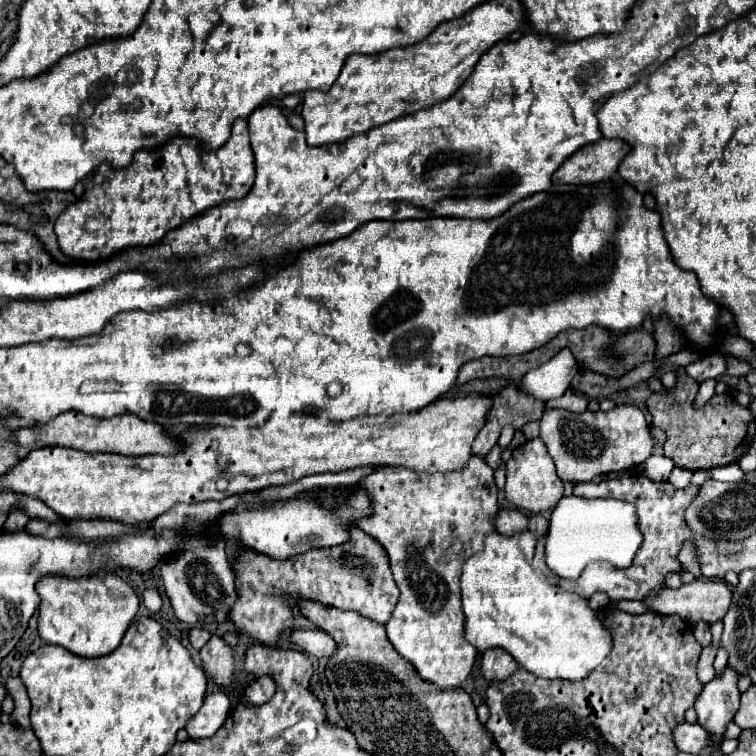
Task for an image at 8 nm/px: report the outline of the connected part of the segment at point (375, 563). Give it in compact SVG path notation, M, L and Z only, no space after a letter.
M352 528L350 534L350 542L344 546L310 550L300 558L290 558L284 562L266 558L264 554L256 554L248 548L238 548L238 556L232 564L240 594L236 608L232 608L230 614L234 628L240 634L250 634L264 644L274 644L294 626L290 606L280 598L282 594L286 594L292 602L300 596L326 606L336 606L340 610L356 610L374 622L386 624L398 602L398 586L392 578L388 556L384 548L360 528Z

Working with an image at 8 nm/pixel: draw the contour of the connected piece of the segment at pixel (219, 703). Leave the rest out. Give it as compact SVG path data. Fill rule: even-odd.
M212 692L206 694L202 708L196 712L196 716L188 718L188 724L184 726L190 738L206 738L212 736L228 718L230 714L230 700L224 692Z

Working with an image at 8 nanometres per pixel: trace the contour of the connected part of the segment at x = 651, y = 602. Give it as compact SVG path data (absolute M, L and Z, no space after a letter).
M696 578L690 584L682 584L678 590L664 586L656 598L648 598L644 604L658 610L658 614L678 614L688 624L696 624L698 620L714 624L728 612L730 598L726 582Z

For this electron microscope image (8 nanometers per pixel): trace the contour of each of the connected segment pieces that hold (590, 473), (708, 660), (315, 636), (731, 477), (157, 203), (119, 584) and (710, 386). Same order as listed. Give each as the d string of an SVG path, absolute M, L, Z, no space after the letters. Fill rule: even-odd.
M620 404L608 412L584 410L580 414L546 408L540 420L540 438L544 440L548 454L556 464L558 476L564 482L586 482L600 474L638 466L652 454L654 448L642 410L628 404Z
M710 645L702 649L697 664L697 676L701 683L706 684L715 677L715 669L713 667L715 656L719 646Z
M292 628L290 630L290 642L296 644L302 652L312 654L316 658L330 658L330 654L336 650L336 644L332 638L320 630L302 630L302 628Z
M728 464L728 466L722 466L722 468L710 468L710 474L712 474L712 478L716 478L716 480L726 480L726 482L748 482L746 474L744 474L740 468L736 468L734 464Z
M236 120L230 140L218 150L199 152L199 146L194 138L176 136L160 148L138 150L126 168L108 168L108 162L102 162L84 194L54 224L60 250L82 262L106 260L124 248L158 244L166 232L192 216L222 202L244 198L254 182L248 122ZM86 226L94 226L94 230L90 232Z
M112 572L84 578L44 576L36 584L36 590L42 600L38 616L40 638L48 644L64 646L82 658L100 658L114 652L140 606L134 588Z
M706 380L706 382L700 384L698 398L696 398L696 408L700 408L704 402L708 402L714 396L714 388L716 388L716 380Z

